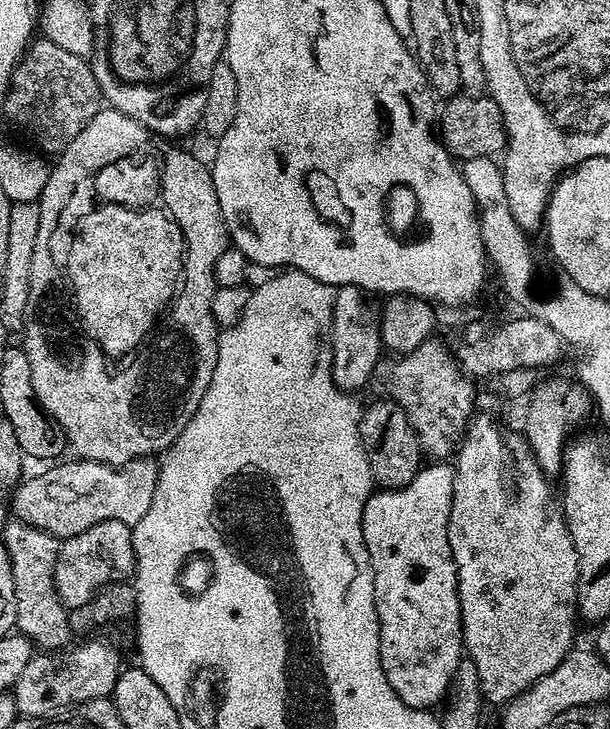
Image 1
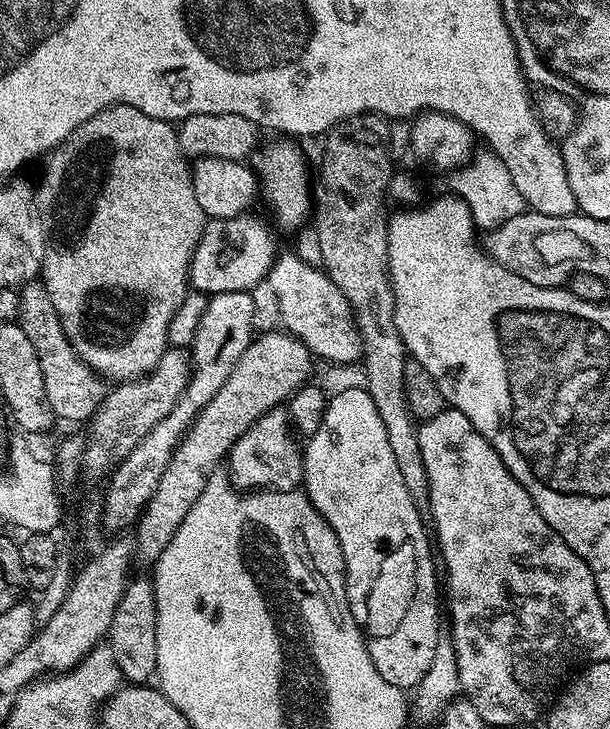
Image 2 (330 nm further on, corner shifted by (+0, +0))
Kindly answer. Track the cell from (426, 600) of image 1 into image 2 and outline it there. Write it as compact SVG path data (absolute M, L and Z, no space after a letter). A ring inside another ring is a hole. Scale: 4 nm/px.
M359 387L344 388L336 397L333 395L328 401L324 411L324 420L318 426L318 430L313 436L307 437L306 447L303 449L304 479L302 488L308 501L320 511L322 518L332 527L338 538L340 549L344 555L344 585L350 602L350 610L356 621L362 626L366 626L368 653L378 670L378 674L382 674L382 678L386 678L386 682L390 682L390 686L412 690L422 682L422 674L426 674L426 670L430 670L430 661L434 658L434 646L438 646L438 634L442 630L442 624L440 624L442 596L440 604L440 596L436 593L436 566L438 570L438 564L434 559L434 548L430 543L429 533L428 536L424 533L424 524L420 521L423 520L422 513L416 509L409 492L406 491L406 482L402 482L402 474L398 471L398 461L390 450L390 441L386 439L386 426L382 426L382 417L374 406L374 398L370 398L367 387Z

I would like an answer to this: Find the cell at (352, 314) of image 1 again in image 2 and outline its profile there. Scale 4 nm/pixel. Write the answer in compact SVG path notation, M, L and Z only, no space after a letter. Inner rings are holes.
M287 407L271 408L262 414L262 418L258 418L258 422L254 422L238 442L234 442L226 457L227 464L226 475L237 490L297 491L304 479L304 453L290 423Z

